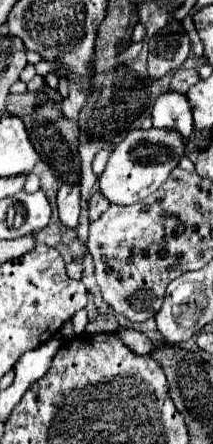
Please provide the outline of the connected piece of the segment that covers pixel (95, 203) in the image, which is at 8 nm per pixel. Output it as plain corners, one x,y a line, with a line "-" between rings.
97,190
97,192
91,196
91,200
89,200
89,220
99,218
101,212
107,210
107,206
109,206
109,200
105,200
105,196

